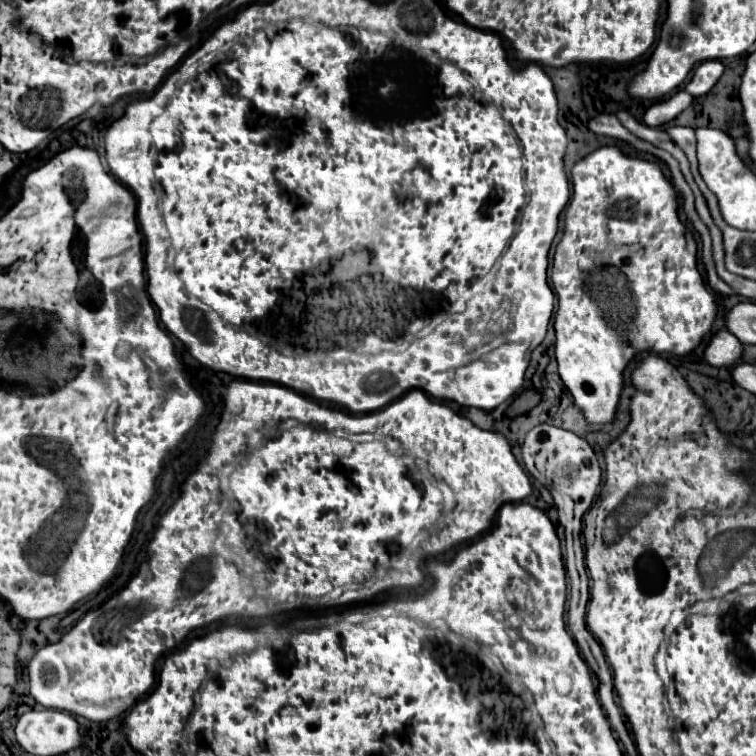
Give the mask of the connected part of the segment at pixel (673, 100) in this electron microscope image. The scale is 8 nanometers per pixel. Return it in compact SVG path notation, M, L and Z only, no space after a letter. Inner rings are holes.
M679 89L673 97L667 97L667 99L659 101L659 103L653 103L645 111L645 123L649 127L661 127L661 125L673 121L691 103L693 103L693 97L689 93L685 93L685 89Z

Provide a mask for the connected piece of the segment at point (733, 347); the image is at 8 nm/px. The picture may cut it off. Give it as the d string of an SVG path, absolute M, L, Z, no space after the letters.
M727 329L715 333L705 347L705 361L713 367L735 367L743 357L743 343Z

